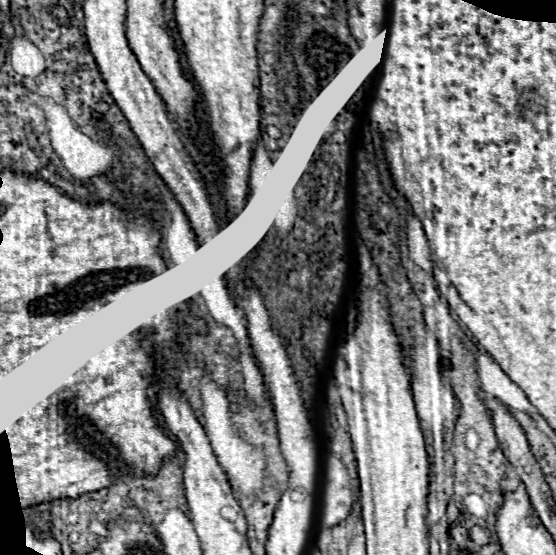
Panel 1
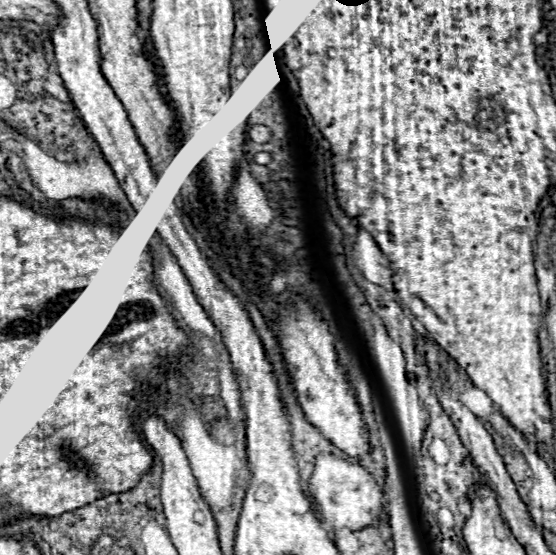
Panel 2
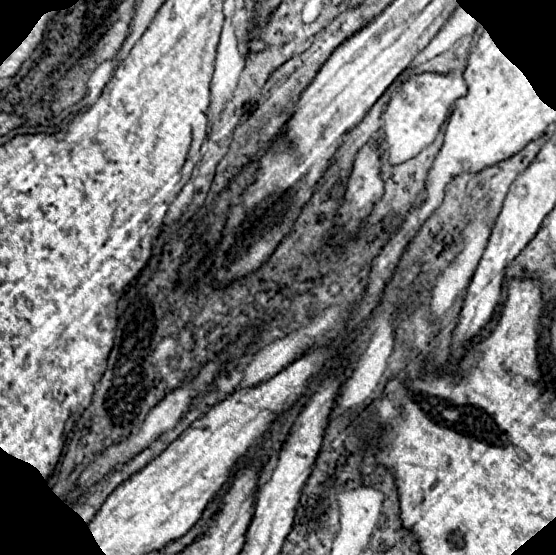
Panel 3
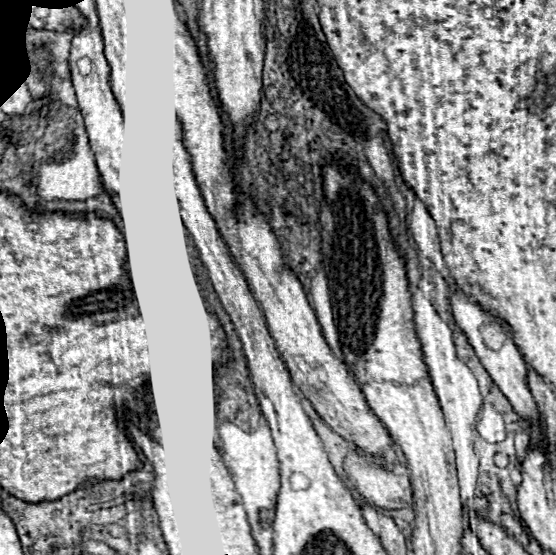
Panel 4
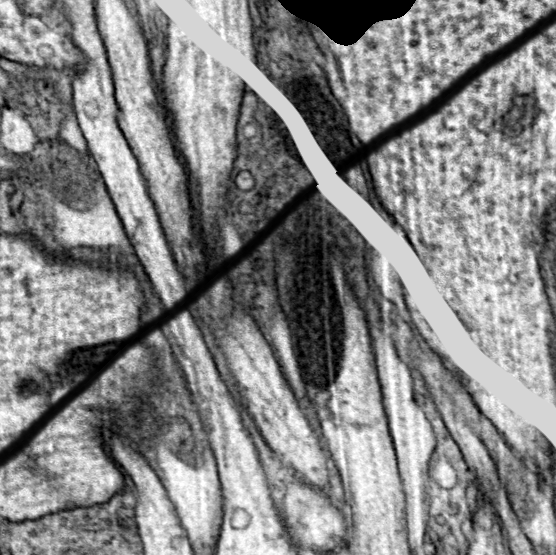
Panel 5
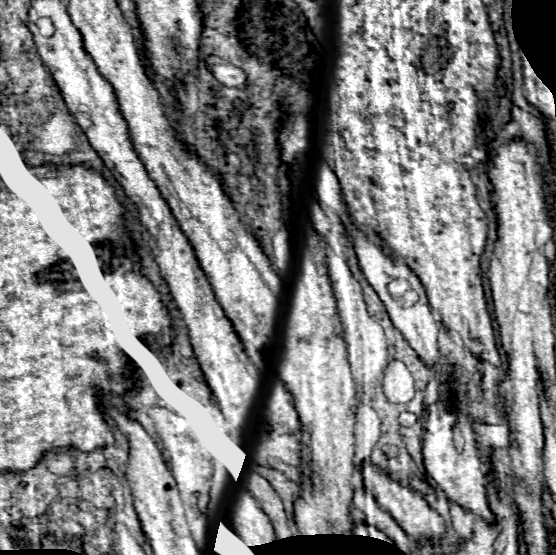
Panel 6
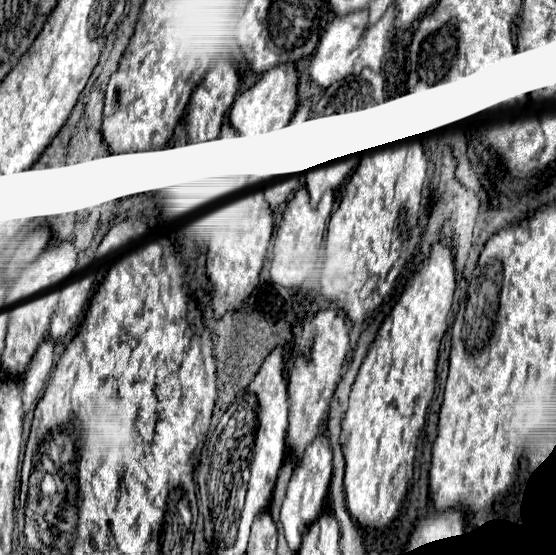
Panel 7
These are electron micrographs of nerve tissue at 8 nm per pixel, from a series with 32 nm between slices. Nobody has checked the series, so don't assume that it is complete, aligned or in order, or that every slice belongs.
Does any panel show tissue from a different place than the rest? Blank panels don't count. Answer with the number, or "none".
7

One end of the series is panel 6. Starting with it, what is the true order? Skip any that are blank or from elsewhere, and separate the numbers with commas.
6, 4, 5, 2, 1, 3

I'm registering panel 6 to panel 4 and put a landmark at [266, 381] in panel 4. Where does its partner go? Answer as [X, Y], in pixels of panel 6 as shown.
[213, 352]

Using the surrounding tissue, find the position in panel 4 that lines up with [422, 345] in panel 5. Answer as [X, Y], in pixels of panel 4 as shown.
[463, 300]

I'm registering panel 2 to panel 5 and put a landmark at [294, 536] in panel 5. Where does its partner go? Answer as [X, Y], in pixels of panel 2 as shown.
[324, 512]

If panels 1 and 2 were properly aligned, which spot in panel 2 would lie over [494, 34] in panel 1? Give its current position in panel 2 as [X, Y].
[448, 50]

